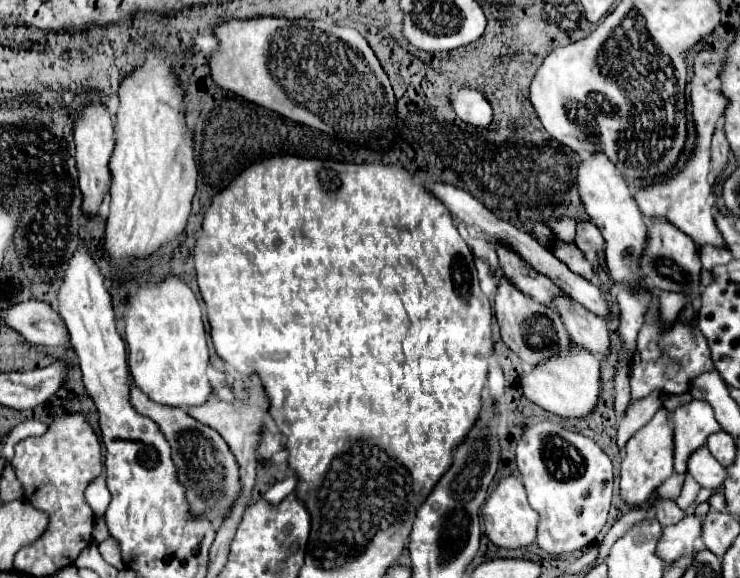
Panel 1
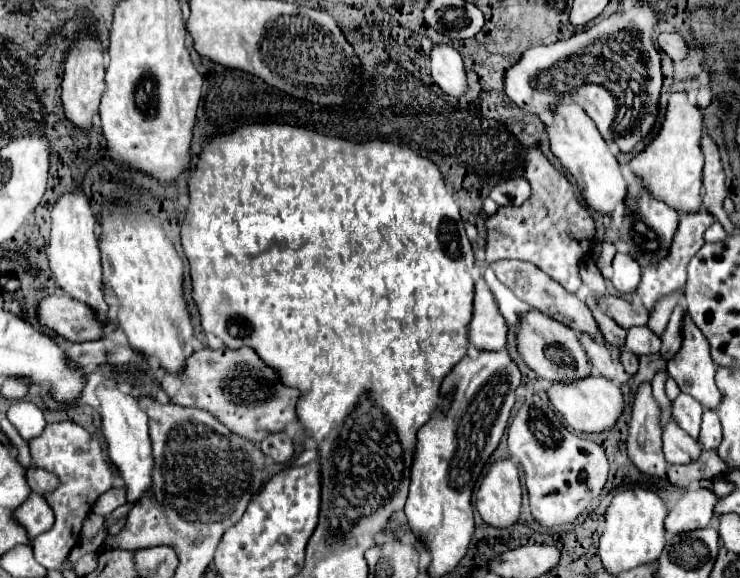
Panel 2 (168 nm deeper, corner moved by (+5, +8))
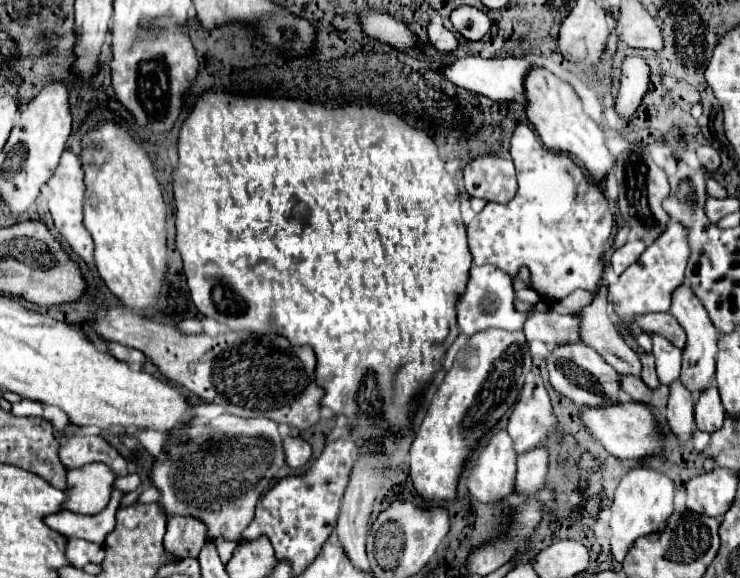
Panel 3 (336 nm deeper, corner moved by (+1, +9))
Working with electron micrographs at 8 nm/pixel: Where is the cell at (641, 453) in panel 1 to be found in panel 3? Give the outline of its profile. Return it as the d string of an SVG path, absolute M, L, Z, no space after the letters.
M652 334L652 342L654 342L652 354L656 358L656 372L658 372L660 384L670 384L670 382L678 380L682 350L672 346L672 342L668 342L660 334Z

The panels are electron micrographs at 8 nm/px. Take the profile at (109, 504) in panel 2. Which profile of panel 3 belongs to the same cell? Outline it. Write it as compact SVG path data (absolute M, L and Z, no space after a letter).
M126 474L126 476L120 476L114 480L112 484L112 490L120 490L122 494L128 494L132 490L136 490L140 486L140 478L138 474Z

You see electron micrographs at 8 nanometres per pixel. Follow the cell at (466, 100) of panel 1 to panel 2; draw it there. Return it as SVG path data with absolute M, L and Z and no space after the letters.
M436 45L430 53L432 79L448 95L462 95L466 91L466 71L460 53L450 45Z

